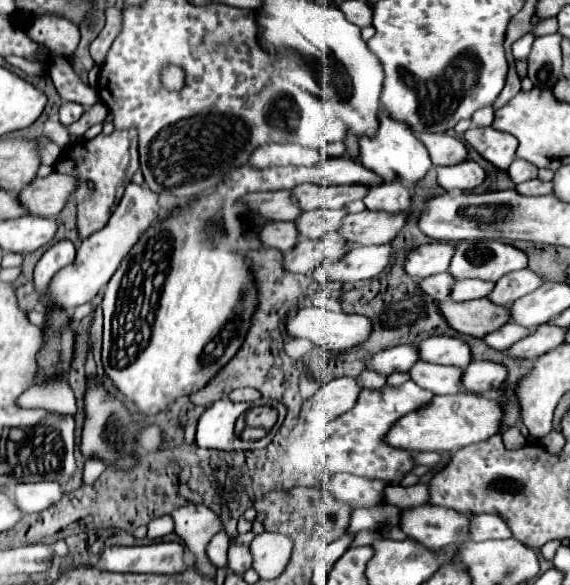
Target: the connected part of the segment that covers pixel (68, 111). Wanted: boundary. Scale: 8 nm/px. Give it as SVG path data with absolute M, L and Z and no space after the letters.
M63 103L61 109L59 109L59 121L67 127L67 125L75 123L83 115L83 111L85 109L81 105L77 105L77 103Z

